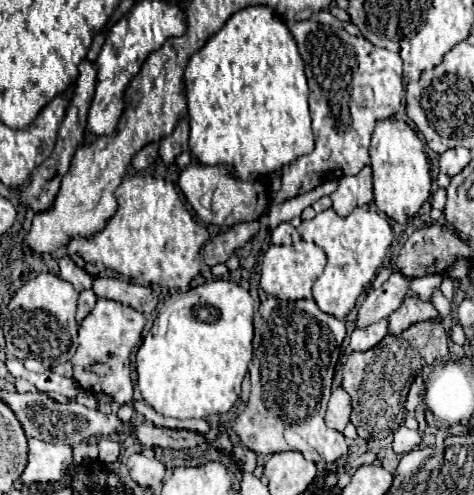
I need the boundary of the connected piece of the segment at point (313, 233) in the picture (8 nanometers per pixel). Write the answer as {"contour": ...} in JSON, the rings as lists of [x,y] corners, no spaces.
{"contour":[[[373,206],[355,208],[345,218],[337,216],[333,208],[329,208],[317,214],[313,220],[303,220],[297,230],[305,242],[313,242],[321,246],[327,254],[325,272],[317,278],[313,288],[313,298],[317,306],[323,312],[335,316],[337,320],[345,320],[345,316],[353,310],[357,298],[375,280],[377,270],[381,268],[389,252],[389,246],[393,240],[389,222]]]}

